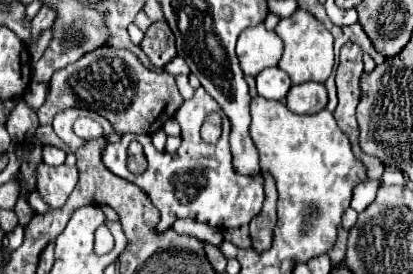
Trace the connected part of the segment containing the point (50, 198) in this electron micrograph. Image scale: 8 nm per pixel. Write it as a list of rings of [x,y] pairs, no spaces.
[[[42,163],[38,167],[40,197],[52,209],[58,209],[66,203],[66,199],[72,193],[76,181],[78,181],[78,169],[76,167],[66,167],[66,165],[50,167],[46,163]]]

